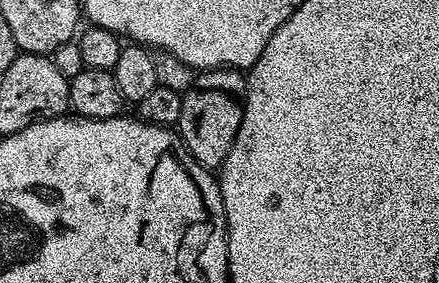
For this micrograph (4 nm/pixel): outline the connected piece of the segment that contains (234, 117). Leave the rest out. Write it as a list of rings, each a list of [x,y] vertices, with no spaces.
[[[220,67],[200,72],[195,84],[182,94],[181,115],[177,124],[179,138],[197,163],[207,169],[218,170],[233,139],[241,127],[243,118],[243,101],[247,97],[247,79],[238,69]]]

